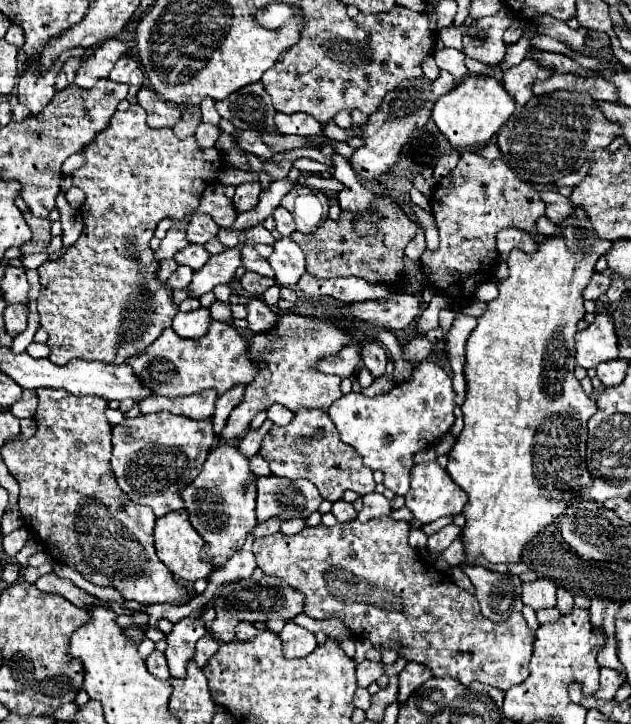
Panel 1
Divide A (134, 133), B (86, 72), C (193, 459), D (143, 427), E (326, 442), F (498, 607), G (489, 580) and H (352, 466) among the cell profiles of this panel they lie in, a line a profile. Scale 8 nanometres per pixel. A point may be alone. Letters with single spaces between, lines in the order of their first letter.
A
B
C D
E H
F G

